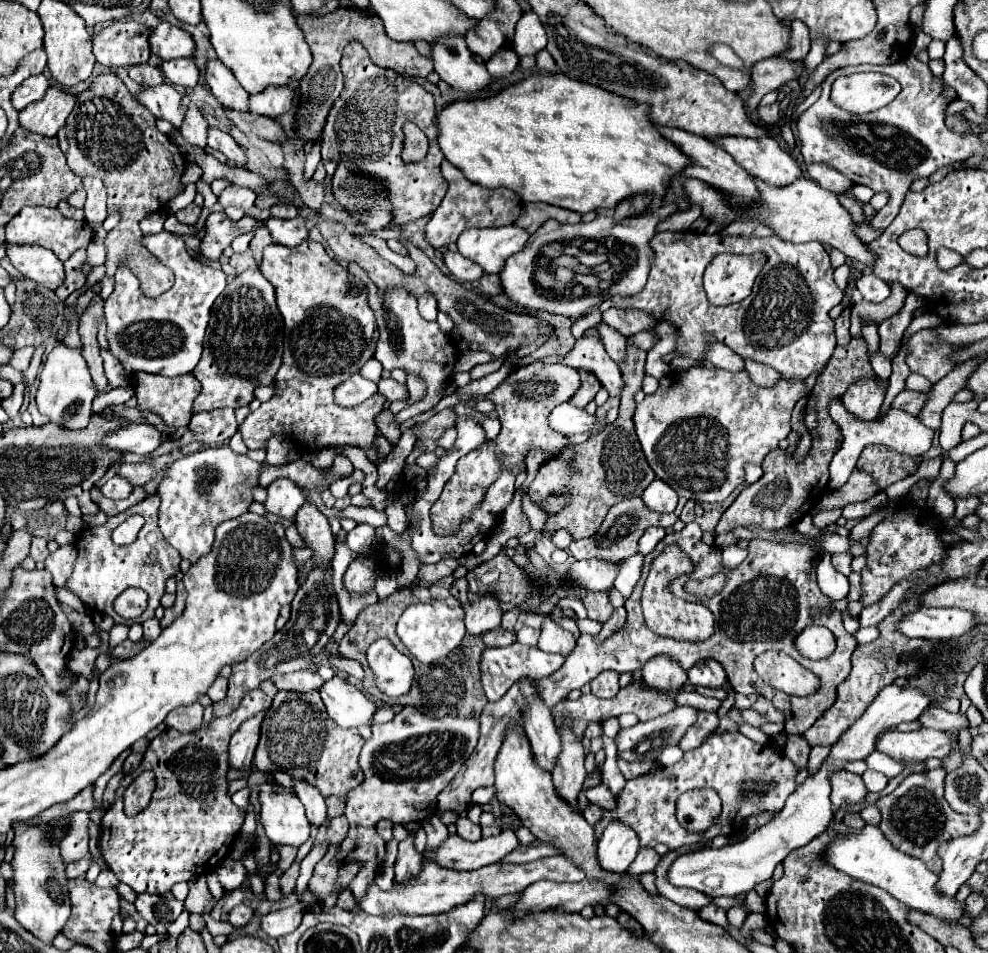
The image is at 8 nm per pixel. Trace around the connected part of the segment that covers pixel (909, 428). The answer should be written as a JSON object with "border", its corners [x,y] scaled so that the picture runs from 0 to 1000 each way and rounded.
{"border":[[[845,419],[841,423],[841,433],[843,433],[843,442],[853,452],[853,469],[845,475],[845,480],[841,484],[841,503],[839,503],[839,509],[843,513],[849,511],[849,509],[853,509],[857,505],[857,501],[861,498],[861,492],[865,492],[865,486],[867,486],[871,473],[878,467],[894,467],[894,469],[900,469],[900,471],[904,471],[908,475],[920,477],[920,480],[932,480],[932,477],[936,477],[942,471],[942,463],[944,463],[944,456],[946,456],[944,450],[936,448],[928,438],[924,438],[920,433],[914,433],[914,431],[906,431],[906,429],[902,429],[890,442],[869,442],[869,440],[861,438],[855,431],[855,427],[851,425],[851,419]]]}

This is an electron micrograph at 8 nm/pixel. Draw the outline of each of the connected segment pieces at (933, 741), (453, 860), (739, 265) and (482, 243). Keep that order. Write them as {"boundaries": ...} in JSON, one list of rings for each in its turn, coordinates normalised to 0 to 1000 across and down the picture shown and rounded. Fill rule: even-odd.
{"boundaries":[[[[908,765],[896,767],[888,778],[888,788],[904,794],[906,799],[920,796],[956,796],[967,784],[965,771],[948,765],[928,765],[922,769],[910,769]]],[[[511,870],[501,878],[475,885],[465,876],[454,876],[454,880],[440,893],[442,906],[463,914],[477,914],[505,906],[509,897],[515,897],[525,887],[519,870]]],[[[728,265],[714,282],[712,299],[722,320],[748,318],[760,307],[762,295],[774,276],[772,265],[740,268]]],[[[521,236],[501,240],[477,240],[463,251],[465,265],[485,276],[491,286],[505,286],[519,265],[527,263],[535,244]]]]}

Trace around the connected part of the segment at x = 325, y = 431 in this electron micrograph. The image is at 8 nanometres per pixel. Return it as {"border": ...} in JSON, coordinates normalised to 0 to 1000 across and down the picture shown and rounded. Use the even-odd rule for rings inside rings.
{"border":[[[309,253],[303,259],[272,257],[266,265],[262,284],[270,295],[276,297],[280,310],[280,322],[288,337],[288,370],[286,381],[278,393],[278,412],[272,421],[264,423],[260,431],[254,431],[250,440],[242,446],[242,454],[252,471],[268,471],[270,461],[278,456],[290,456],[303,475],[317,473],[319,463],[323,461],[323,471],[337,467],[376,467],[382,448],[378,438],[388,429],[391,418],[384,411],[359,427],[343,427],[337,417],[337,408],[347,402],[351,396],[361,391],[378,375],[378,347],[380,333],[371,320],[371,301],[353,289],[353,284],[333,270],[329,259],[319,253]]]}

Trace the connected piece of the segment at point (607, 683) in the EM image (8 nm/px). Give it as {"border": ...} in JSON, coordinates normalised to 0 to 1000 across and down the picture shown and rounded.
{"border":[[[608,704],[598,717],[598,727],[610,733],[622,731],[627,725],[627,706],[622,704]]]}

